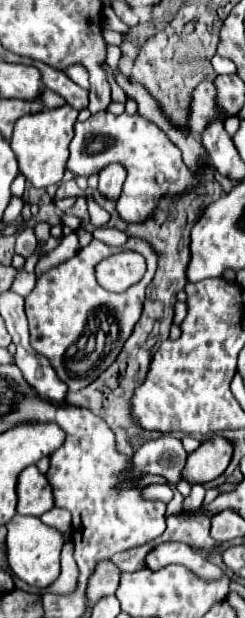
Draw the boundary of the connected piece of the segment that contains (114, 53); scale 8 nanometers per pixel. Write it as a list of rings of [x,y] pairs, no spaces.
[[[107,45],[109,53],[107,53],[107,65],[113,69],[113,79],[117,79],[119,75],[119,59],[121,59],[121,49],[119,47],[113,47],[113,45]]]

